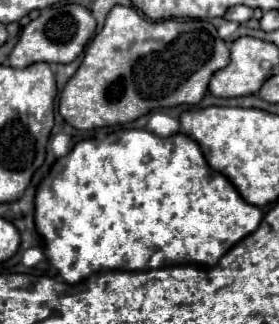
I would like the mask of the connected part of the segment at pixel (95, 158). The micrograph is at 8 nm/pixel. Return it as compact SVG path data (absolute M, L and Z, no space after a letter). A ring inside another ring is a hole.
M121 130L117 134L107 136L105 140L81 140L75 144L75 148L59 158L49 176L41 182L41 186L37 188L35 194L35 226L37 232L41 236L41 248L47 256L47 260L57 268L57 272L61 274L61 278L67 284L77 284L85 278L89 278L95 272L101 270L131 270L131 272L139 272L139 270L151 270L151 268L165 268L165 266L177 266L177 264L199 264L199 266L215 266L219 262L219 258L231 250L239 240L243 240L245 236L249 236L251 232L255 232L255 228L259 226L263 218L263 212L257 206L247 204L239 192L235 190L235 186L223 176L223 174L213 174L213 170L207 166L203 152L199 148L199 144L195 140L191 140L185 134L175 134L169 138L161 138L149 130Z

